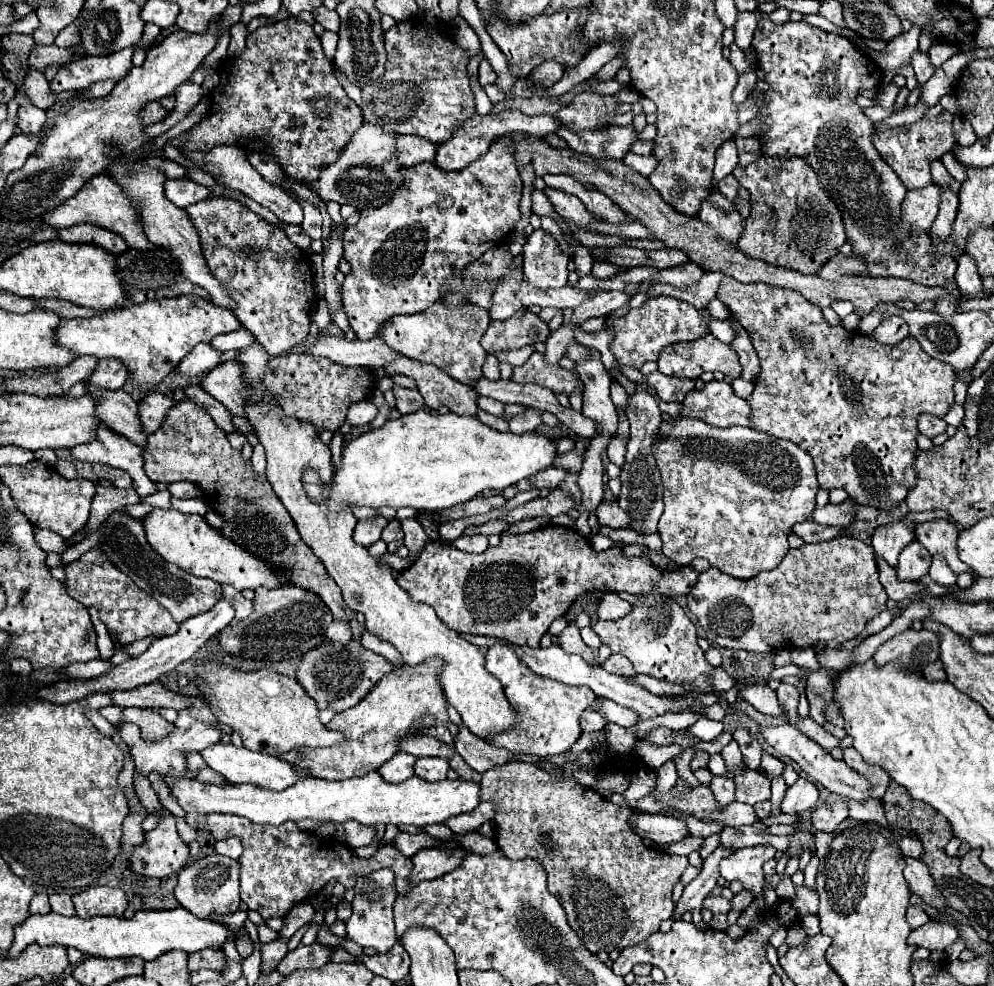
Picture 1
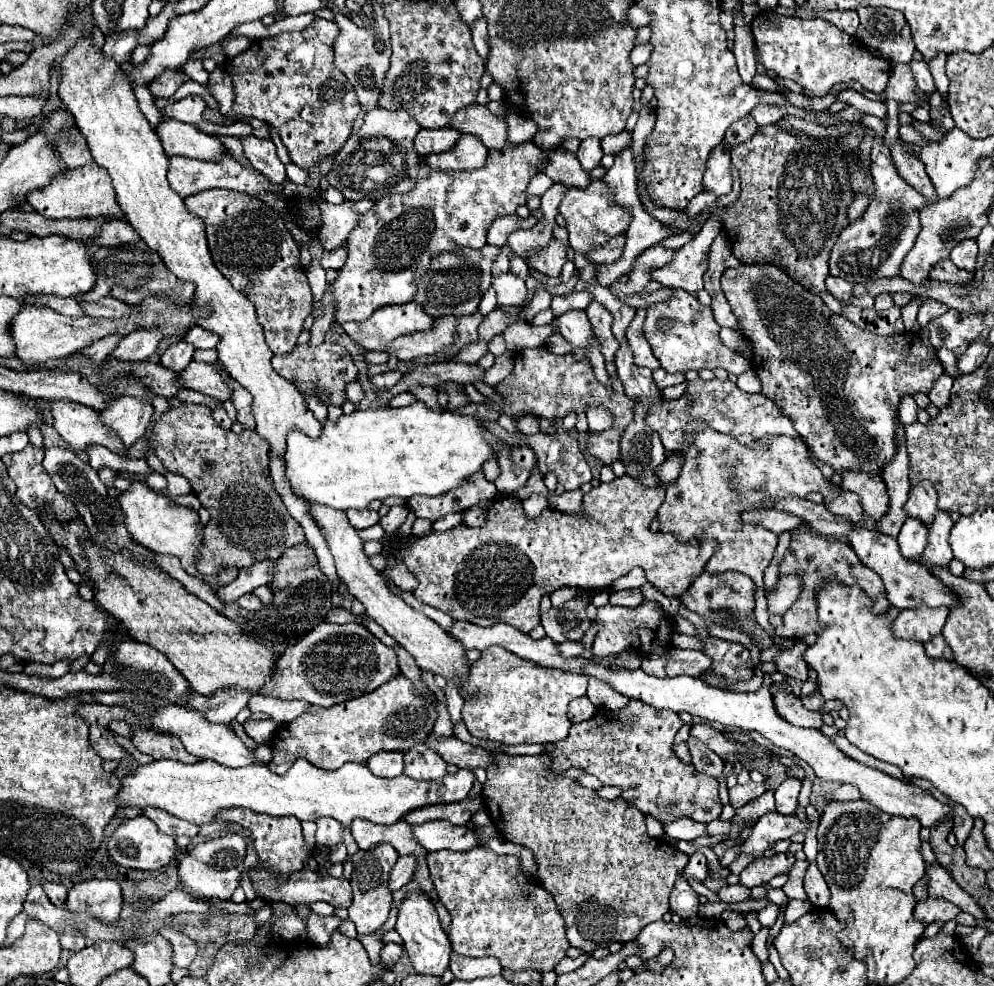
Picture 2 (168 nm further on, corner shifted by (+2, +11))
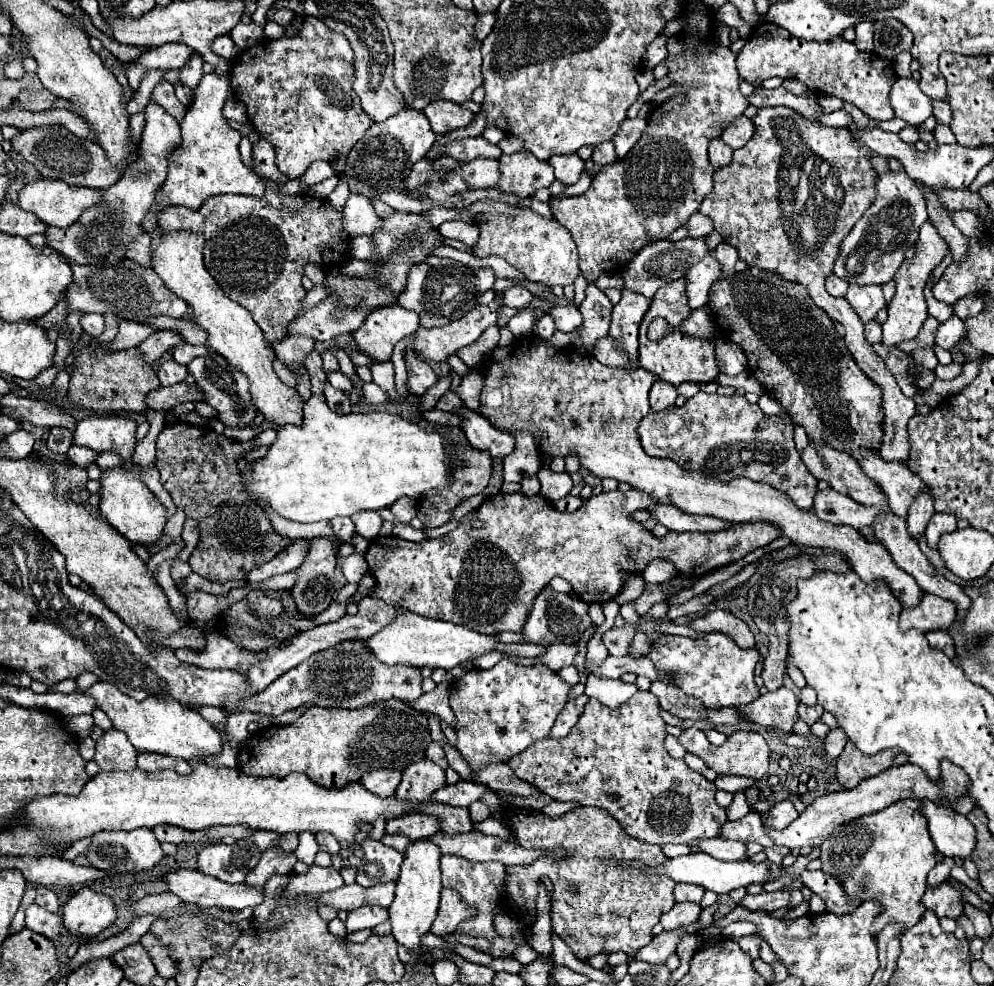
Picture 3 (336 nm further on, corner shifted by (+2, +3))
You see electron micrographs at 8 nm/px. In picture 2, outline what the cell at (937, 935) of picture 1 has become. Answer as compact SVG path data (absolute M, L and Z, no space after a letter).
M925 898L921 902L917 902L915 906L915 918L917 920L923 920L927 924L931 922L949 922L949 920L955 920L955 916L959 914L959 908L949 902L949 900L943 900L943 898Z

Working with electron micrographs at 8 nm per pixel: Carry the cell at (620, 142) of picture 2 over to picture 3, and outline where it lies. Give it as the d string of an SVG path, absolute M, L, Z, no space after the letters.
M605 142L605 144L599 144L593 148L593 162L595 164L605 166L605 164L611 164L615 160L617 160L617 154L615 154L613 142Z

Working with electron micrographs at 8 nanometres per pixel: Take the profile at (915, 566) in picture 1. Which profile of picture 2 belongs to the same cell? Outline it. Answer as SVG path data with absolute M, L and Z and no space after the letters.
M907 518L897 540L901 546L901 554L909 560L915 560L927 546L927 526L919 518Z

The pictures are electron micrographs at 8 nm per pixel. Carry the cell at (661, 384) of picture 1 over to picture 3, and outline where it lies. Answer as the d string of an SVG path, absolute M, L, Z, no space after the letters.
M657 380L657 382L651 386L649 402L651 402L651 408L653 408L653 410L663 410L663 408L673 406L673 404L675 404L675 398L677 398L677 388L671 386L669 382Z

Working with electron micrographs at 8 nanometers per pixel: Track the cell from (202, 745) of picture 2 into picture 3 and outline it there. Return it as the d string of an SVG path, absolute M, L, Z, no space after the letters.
M97 682L91 688L83 690L87 696L91 696L97 706L107 712L113 726L127 734L131 744L139 752L157 752L167 754L183 760L207 760L209 756L217 756L223 750L223 742L219 732L207 722L199 712L183 708L173 698L147 698L147 700L135 700L125 694L121 694L113 684Z

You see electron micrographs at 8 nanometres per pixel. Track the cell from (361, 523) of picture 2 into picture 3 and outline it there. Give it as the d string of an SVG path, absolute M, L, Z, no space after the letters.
M363 512L363 514L355 514L351 516L355 528L357 528L357 534L361 534L363 538L367 540L373 540L379 536L379 528L383 524L383 520L379 518L377 512Z

